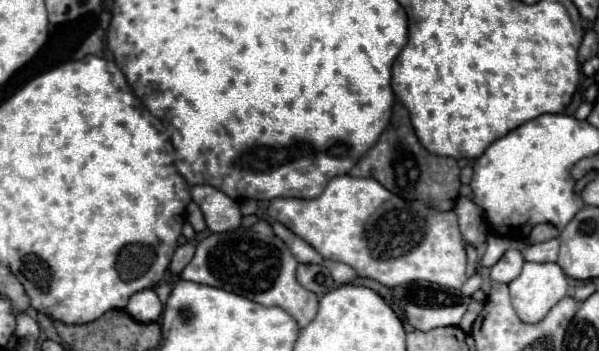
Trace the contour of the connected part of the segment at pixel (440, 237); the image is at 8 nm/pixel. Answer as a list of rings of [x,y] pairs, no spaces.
[[[335,176],[329,180],[325,192],[313,200],[299,198],[275,198],[269,202],[267,214],[285,224],[299,238],[309,242],[323,258],[339,260],[349,264],[357,276],[373,278],[387,288],[401,286],[405,282],[427,280],[441,286],[463,286],[467,280],[465,266],[467,254],[463,248],[463,236],[457,226],[457,216],[453,210],[439,212],[427,204],[405,202],[399,196],[385,190],[373,178],[353,178],[353,176]]]

